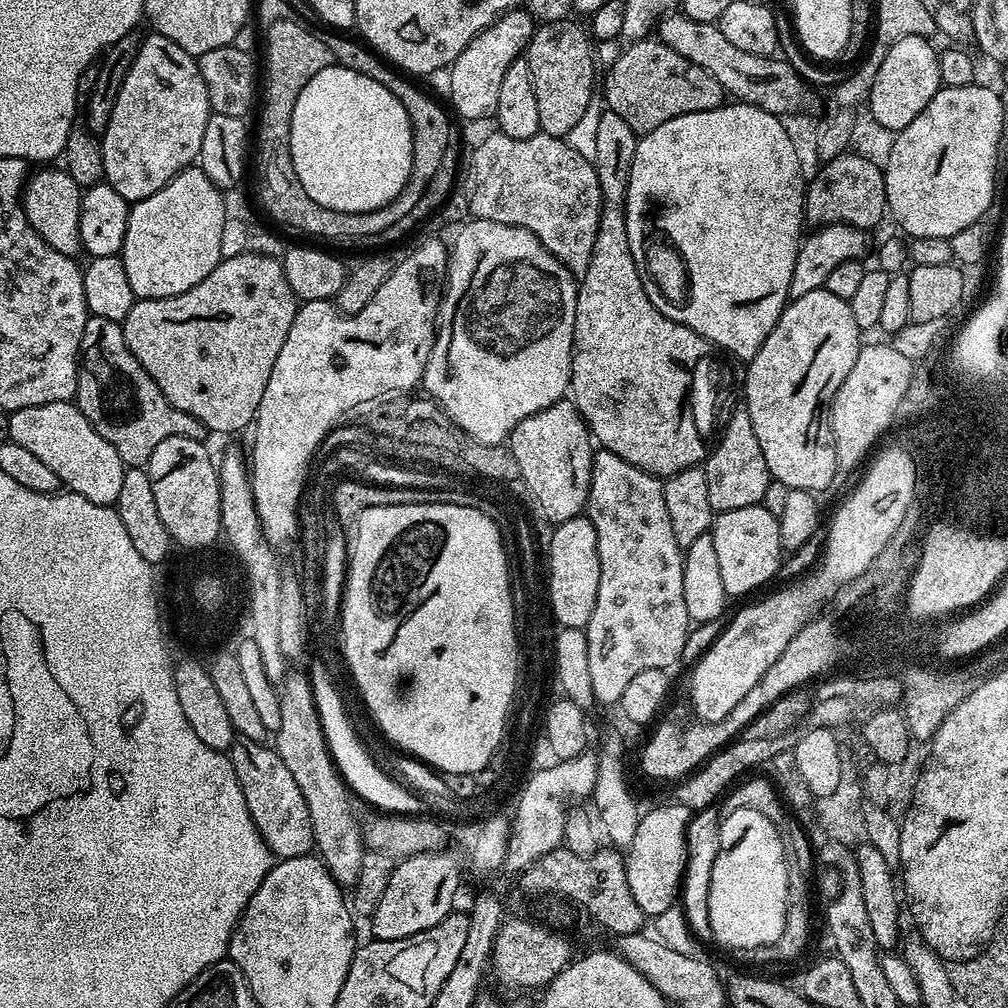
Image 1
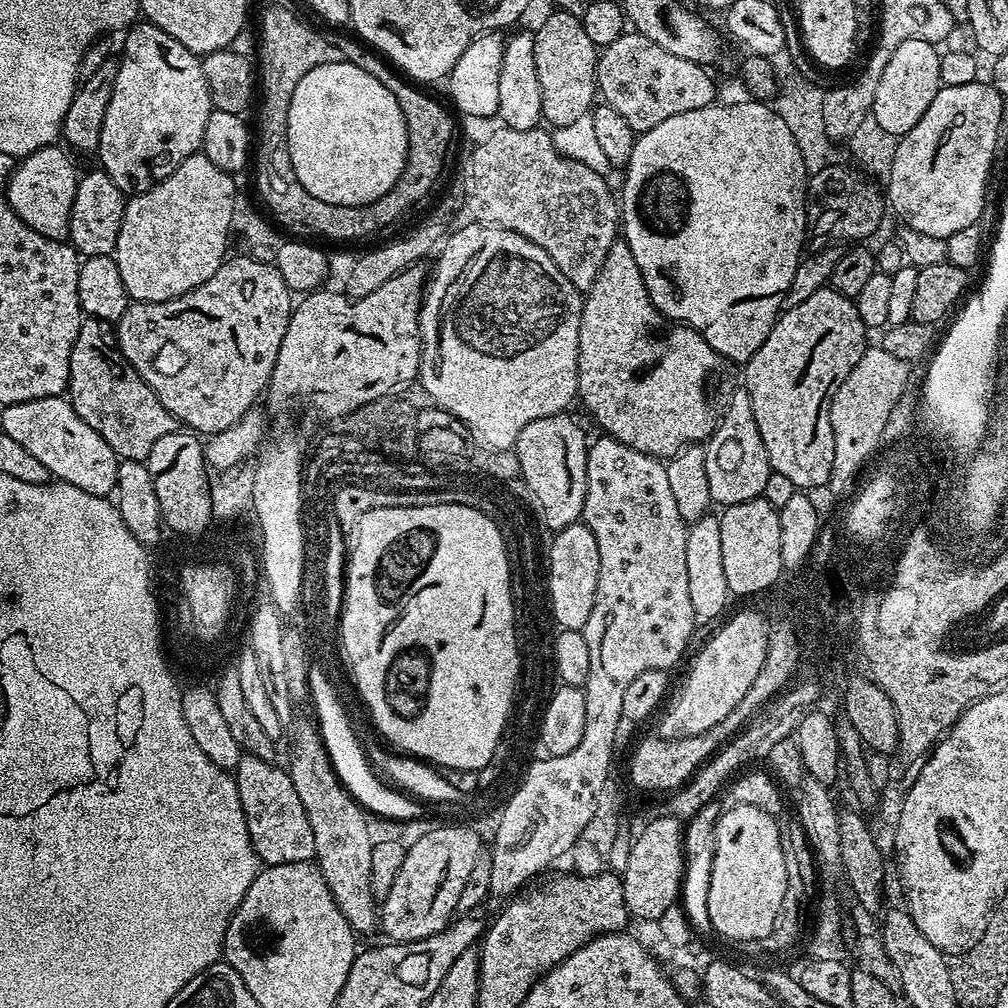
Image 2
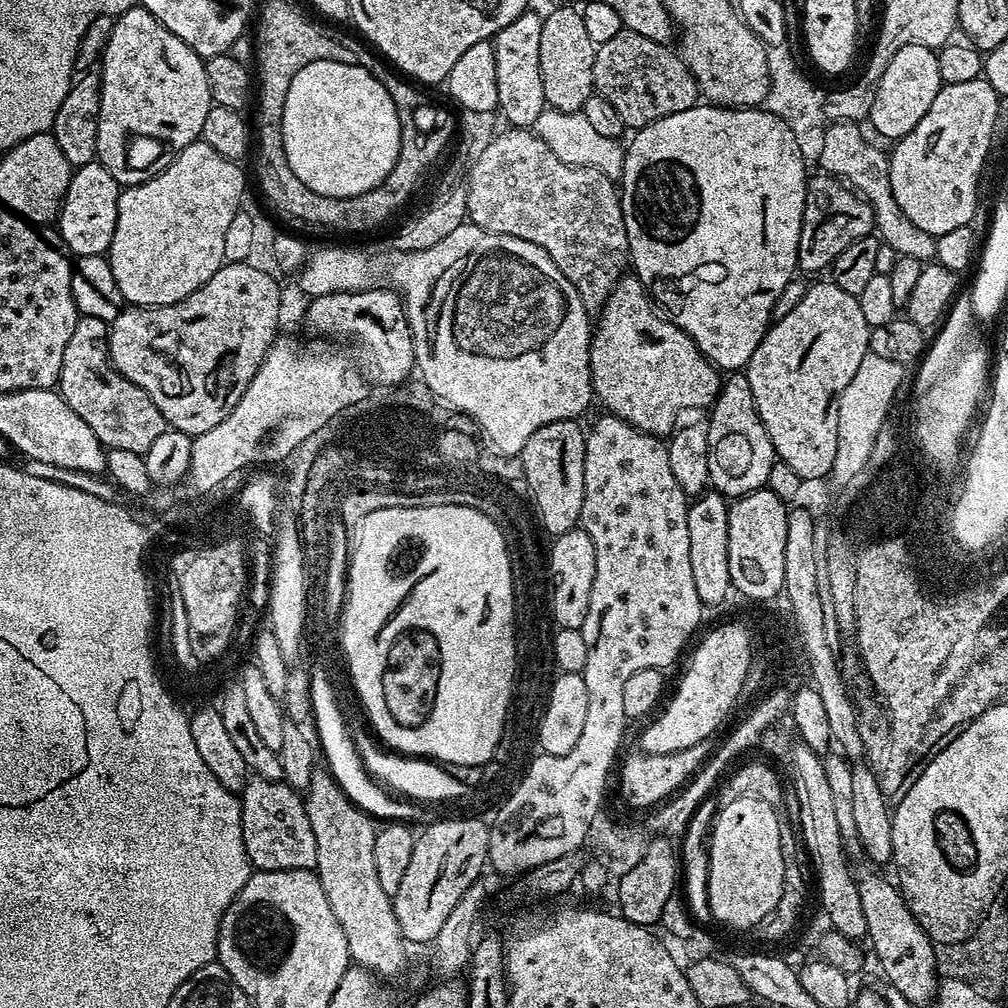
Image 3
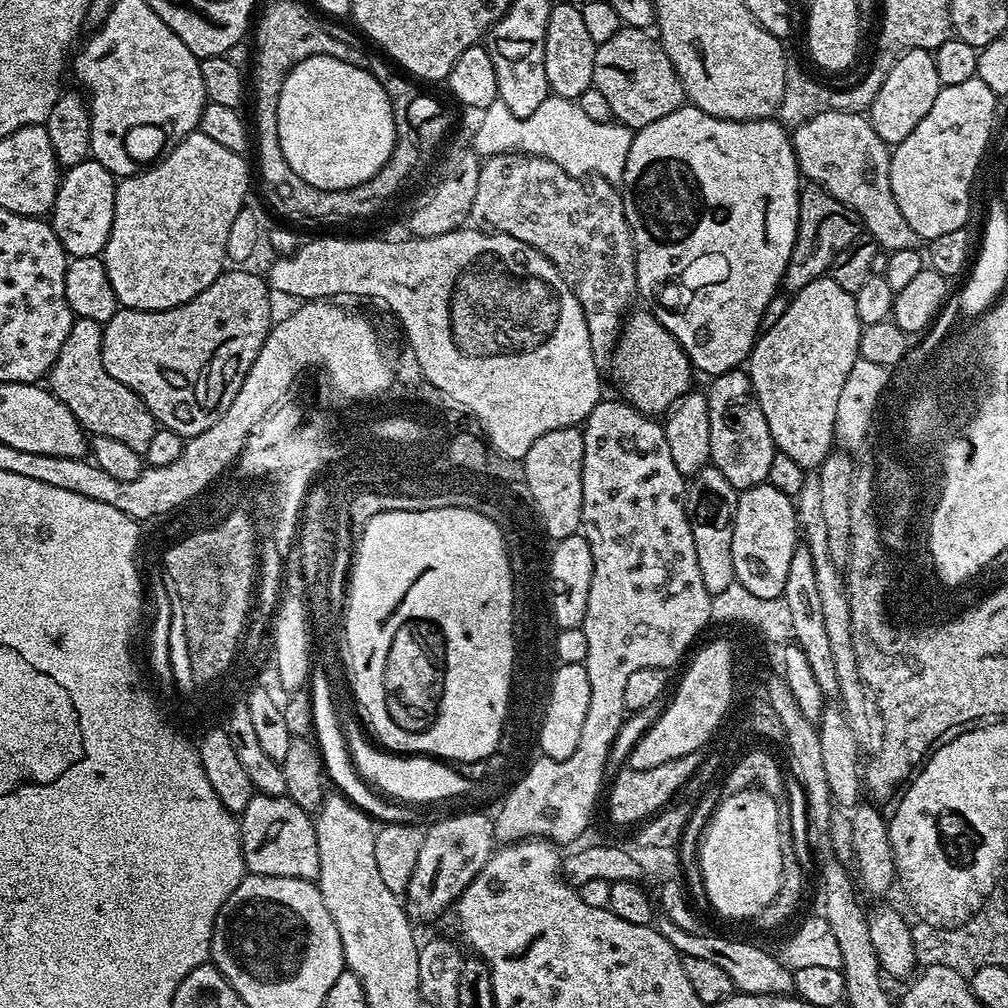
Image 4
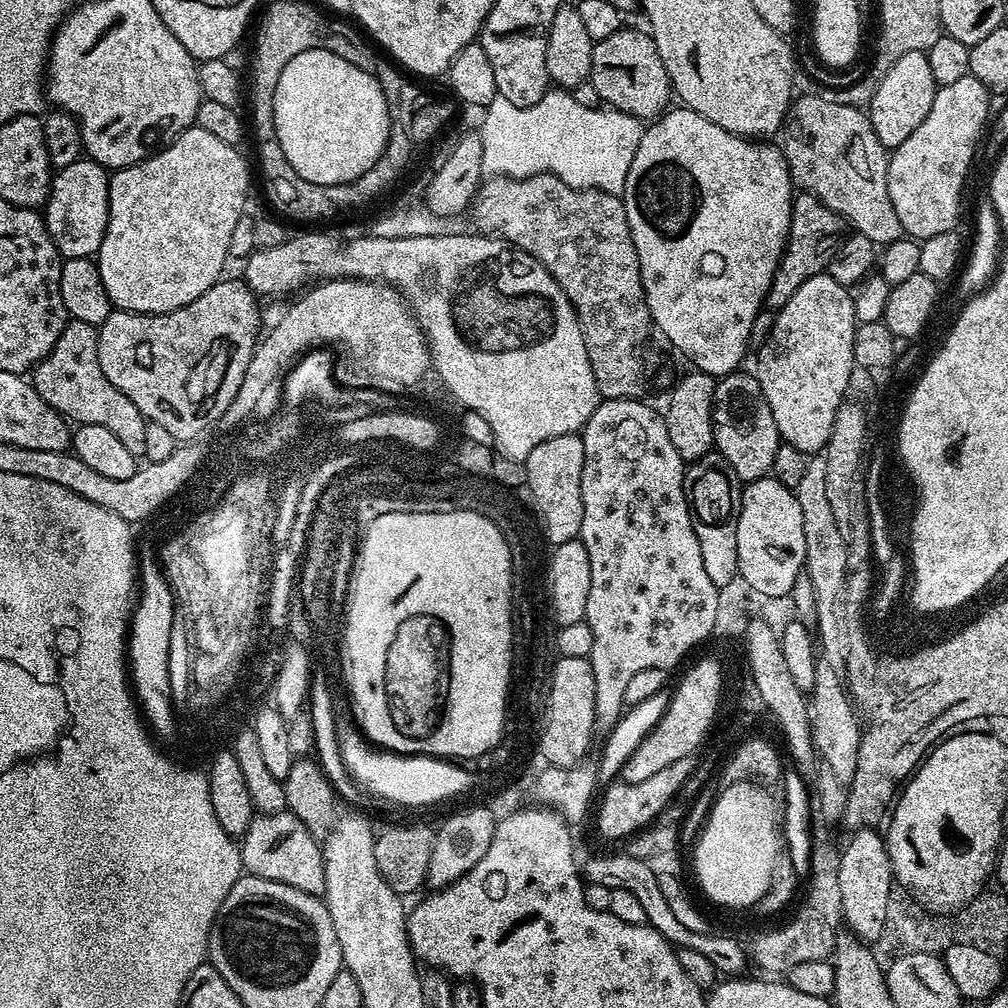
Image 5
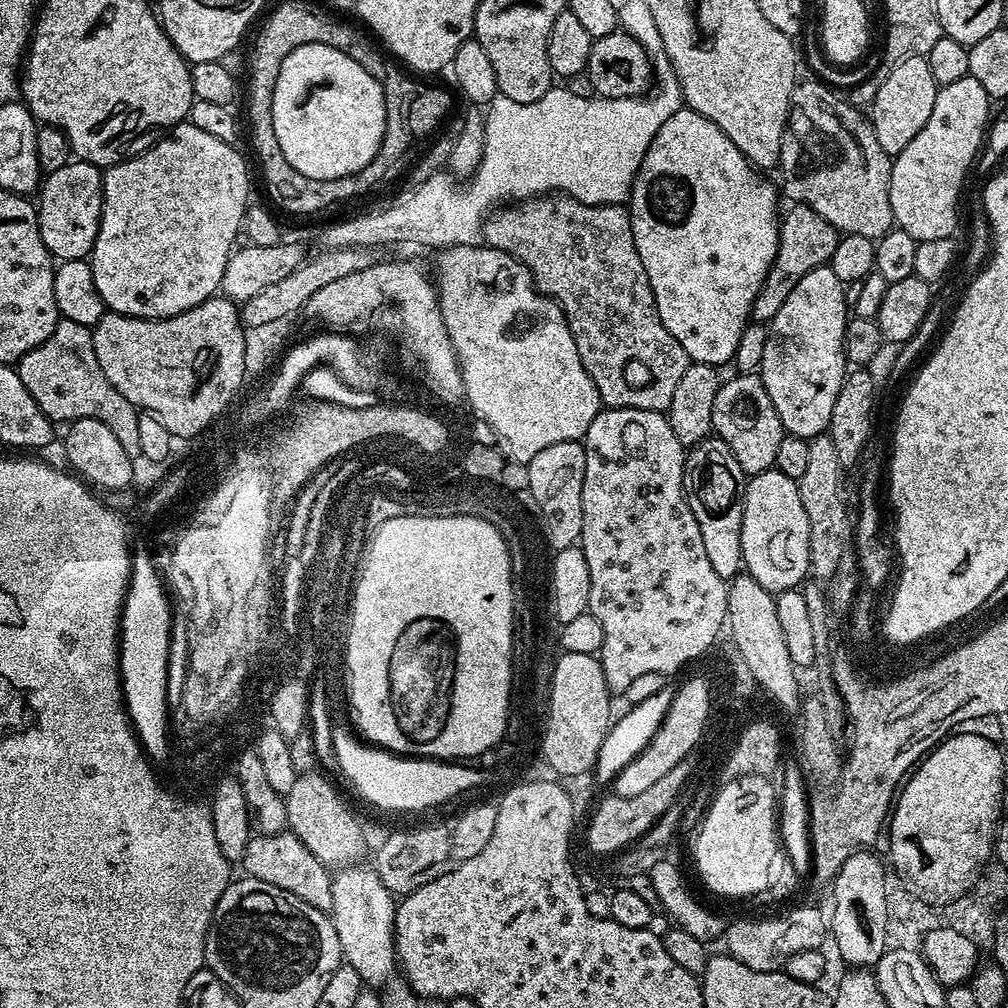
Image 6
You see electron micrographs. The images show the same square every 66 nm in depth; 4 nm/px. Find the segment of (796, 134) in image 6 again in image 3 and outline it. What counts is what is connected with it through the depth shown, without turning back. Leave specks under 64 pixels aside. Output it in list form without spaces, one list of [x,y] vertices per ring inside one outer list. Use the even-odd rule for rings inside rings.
[[[829,123],[824,129],[825,142],[822,147],[819,167],[827,175],[843,180],[849,188],[860,193],[874,210],[876,219],[875,231],[885,249],[893,248],[897,257],[918,258],[922,262],[936,259],[936,237],[926,234],[926,230],[918,230],[906,214],[902,214],[902,206],[892,193],[890,186],[889,157],[884,156],[864,137],[863,127],[859,123]]]

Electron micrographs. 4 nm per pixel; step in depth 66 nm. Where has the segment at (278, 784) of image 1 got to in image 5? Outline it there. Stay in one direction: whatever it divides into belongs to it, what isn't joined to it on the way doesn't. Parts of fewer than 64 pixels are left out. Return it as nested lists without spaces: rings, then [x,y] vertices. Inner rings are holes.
[[[293,812],[256,814],[238,844],[243,871],[249,876],[266,878],[294,886],[311,896],[323,897],[326,890],[326,866],[321,841]]]

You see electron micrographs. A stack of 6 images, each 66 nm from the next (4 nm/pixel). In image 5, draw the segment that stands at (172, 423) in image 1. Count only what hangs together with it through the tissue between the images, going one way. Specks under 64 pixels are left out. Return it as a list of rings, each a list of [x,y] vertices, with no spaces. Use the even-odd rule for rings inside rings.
[[[69,319],[65,324],[58,342],[54,342],[54,350],[46,354],[30,373],[30,382],[38,390],[40,397],[53,410],[73,425],[93,424],[106,426],[119,438],[137,458],[144,456],[146,450],[146,426],[149,421],[144,415],[102,374],[102,366],[98,366],[97,325],[90,322],[78,322]]]

